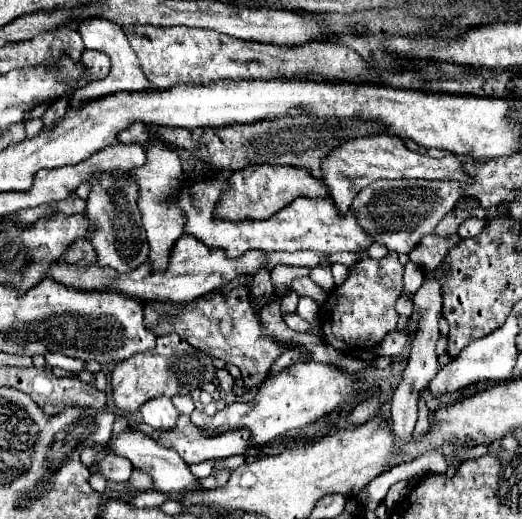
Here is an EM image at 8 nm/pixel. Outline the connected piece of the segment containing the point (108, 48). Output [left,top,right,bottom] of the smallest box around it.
[78,18,150,96]

